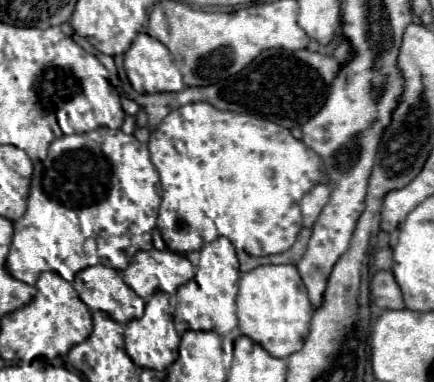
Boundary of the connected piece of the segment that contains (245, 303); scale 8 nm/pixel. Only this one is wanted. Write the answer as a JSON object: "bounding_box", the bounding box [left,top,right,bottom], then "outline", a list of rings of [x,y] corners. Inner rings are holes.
{"bounding_box":[236,266,314,358],"outline":[[[258,266],[240,278],[240,290],[236,298],[238,328],[240,334],[252,338],[268,354],[286,358],[302,348],[302,342],[310,328],[314,308],[310,306],[304,282],[300,280],[296,266]]]}

